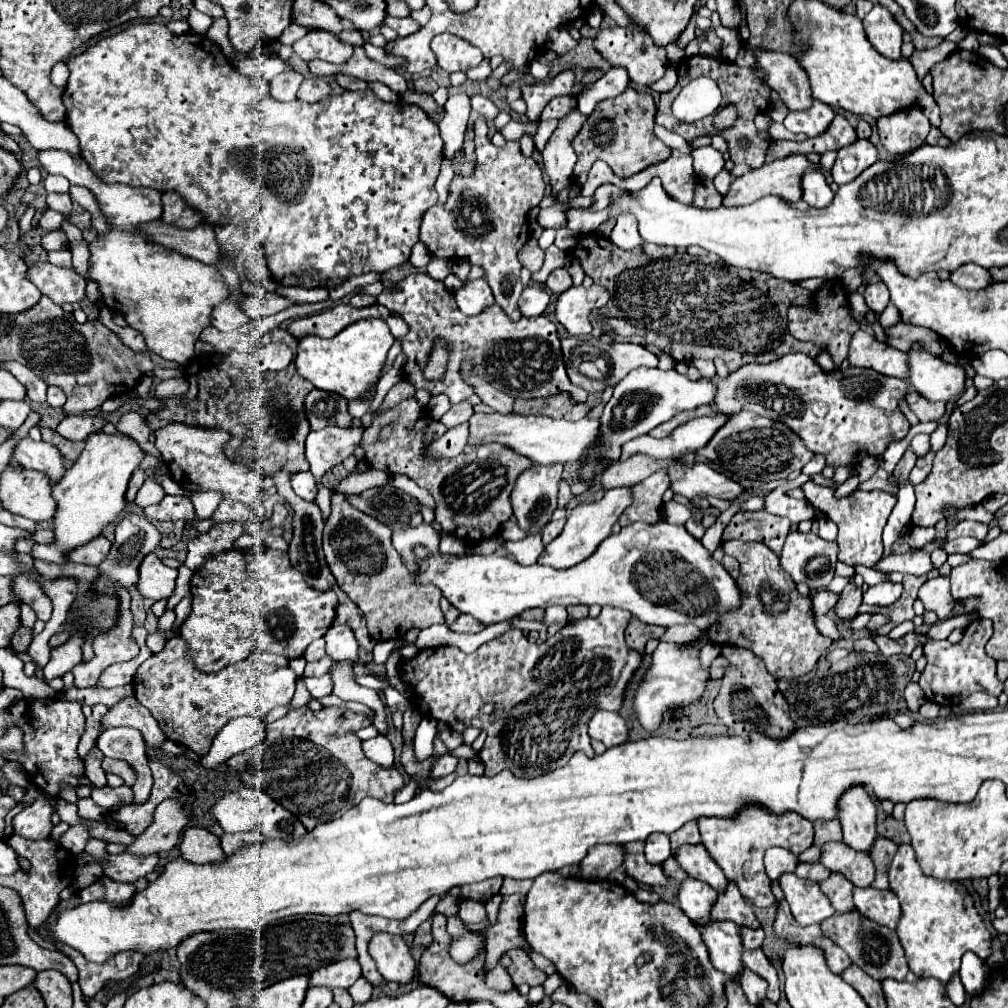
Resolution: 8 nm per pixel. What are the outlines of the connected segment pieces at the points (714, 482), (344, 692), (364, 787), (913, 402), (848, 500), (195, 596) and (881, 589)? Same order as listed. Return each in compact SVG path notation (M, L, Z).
M676 461L668 467L668 475L672 479L672 491L684 495L686 499L694 499L702 493L720 499L736 499L740 493L744 493L744 487L740 483L710 469L706 463L684 467Z
M334 663L332 669L332 679L334 679L334 695L338 695L344 701L360 701L368 705L376 715L374 715L374 727L380 731L380 735L388 735L388 717L386 717L386 705L378 697L376 691L362 687L354 681L354 673L348 663Z
M308 707L290 709L282 719L266 725L268 735L262 743L228 759L228 767L236 769L248 787L262 789L292 811L306 829L312 829L346 813L366 795L392 803L396 791L404 787L404 779L396 767L380 767L364 755L354 733L366 725L372 725L366 713L340 707L320 711Z
M910 391L906 395L906 401L920 421L938 421L946 413L946 403L944 401L942 403L940 401L936 401L936 403L926 401L922 395L918 395L918 391Z
M814 481L802 485L804 497L822 515L830 517L838 525L838 559L848 565L874 567L882 557L882 529L896 505L896 497L886 491L854 491L848 497L838 499L832 489L820 487Z
M264 545L262 555L258 547L230 549L218 555L210 555L204 561L200 573L192 575L190 591L192 591L192 613L184 621L180 635L182 639L188 641L190 657L204 673L218 673L226 665L246 659L250 651L256 647L282 655L286 659L302 657L302 653L314 639L326 635L338 607L338 597L334 591L316 591L308 587L304 575L292 565L286 551L270 549Z
M880 583L880 585L874 585L870 587L868 591L864 591L864 599L862 603L866 605L882 605L882 607L888 607L892 605L902 593L902 585L894 585L894 583Z

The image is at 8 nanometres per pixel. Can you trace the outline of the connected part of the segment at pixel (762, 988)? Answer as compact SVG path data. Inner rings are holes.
M746 969L746 973L738 979L738 983L742 985L750 1003L762 1005L762 1001L766 999L766 981L762 981L762 977L756 977L756 973L750 973Z

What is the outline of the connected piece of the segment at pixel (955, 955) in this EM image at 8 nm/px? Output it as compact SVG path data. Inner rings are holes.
M910 845L898 847L898 853L890 863L888 877L892 891L898 895L902 905L898 937L906 951L910 971L918 979L934 977L942 983L948 983L954 975L958 975L960 957L966 951L974 951L982 961L992 955L994 935L976 913L974 901L964 885L954 881L944 883L934 877L922 875L920 865L914 857L914 849Z

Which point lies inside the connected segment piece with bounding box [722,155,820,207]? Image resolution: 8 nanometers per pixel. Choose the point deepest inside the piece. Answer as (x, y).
(782, 177)

